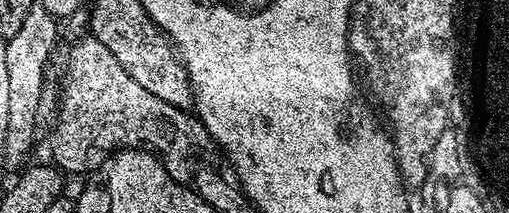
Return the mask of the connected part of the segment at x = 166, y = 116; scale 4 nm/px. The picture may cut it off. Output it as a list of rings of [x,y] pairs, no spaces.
[[[85,36],[76,42],[76,59],[68,66],[64,95],[60,98],[60,119],[52,130],[51,161],[65,175],[80,174],[96,162],[103,150],[143,148],[159,156],[175,182],[187,183],[193,177],[192,146],[205,137],[204,128],[191,113],[158,100],[146,92],[114,55],[97,38]]]

